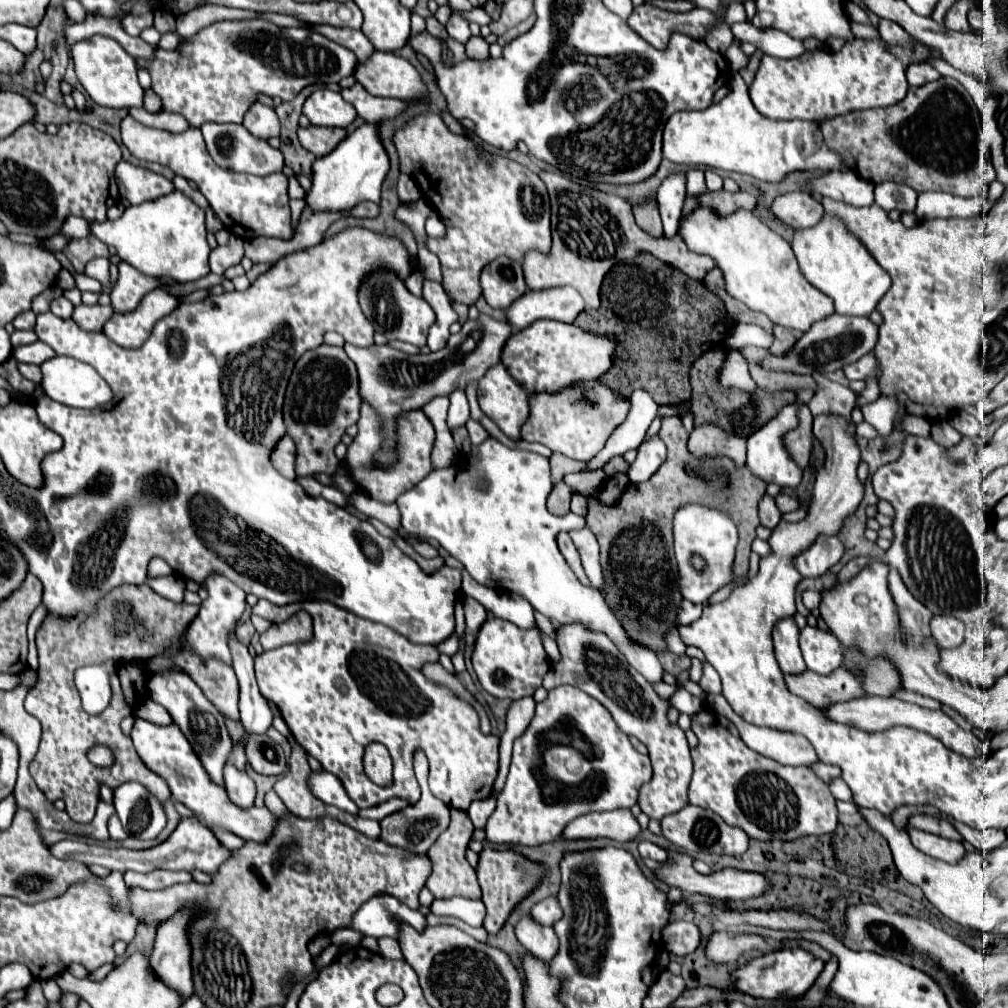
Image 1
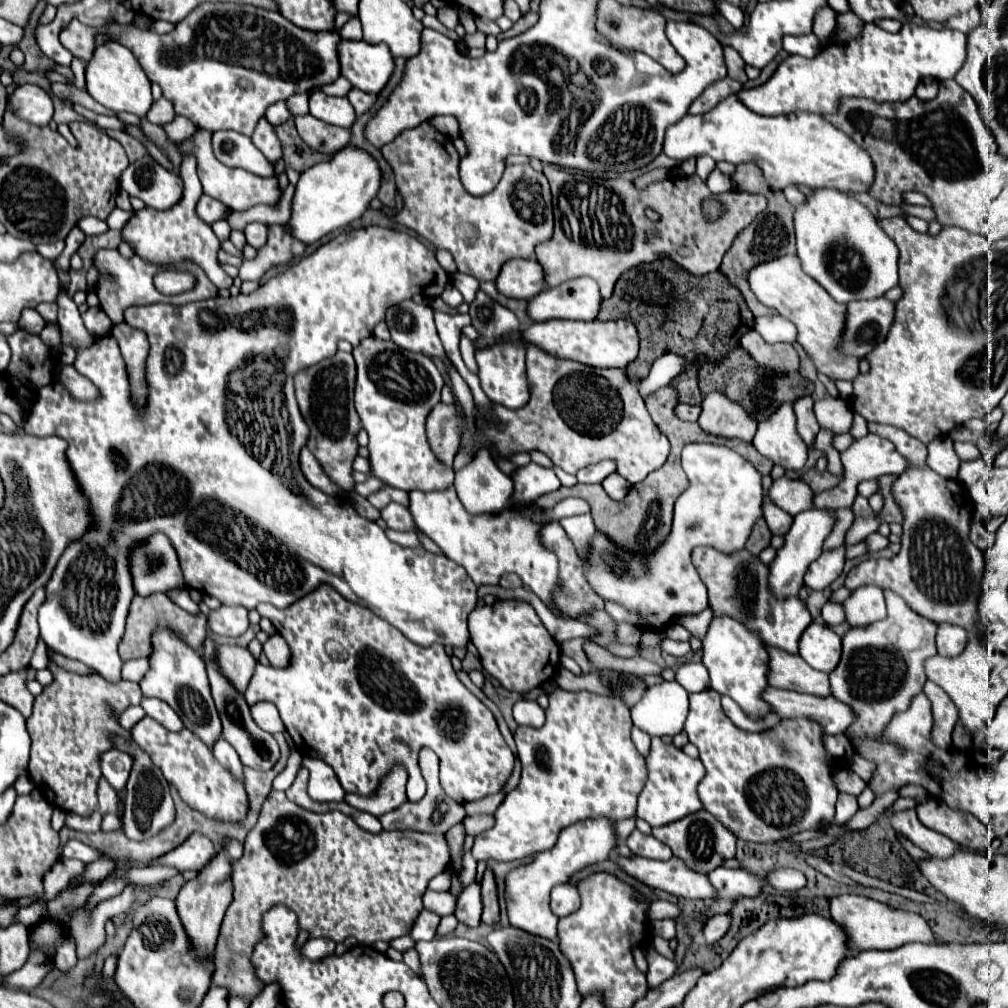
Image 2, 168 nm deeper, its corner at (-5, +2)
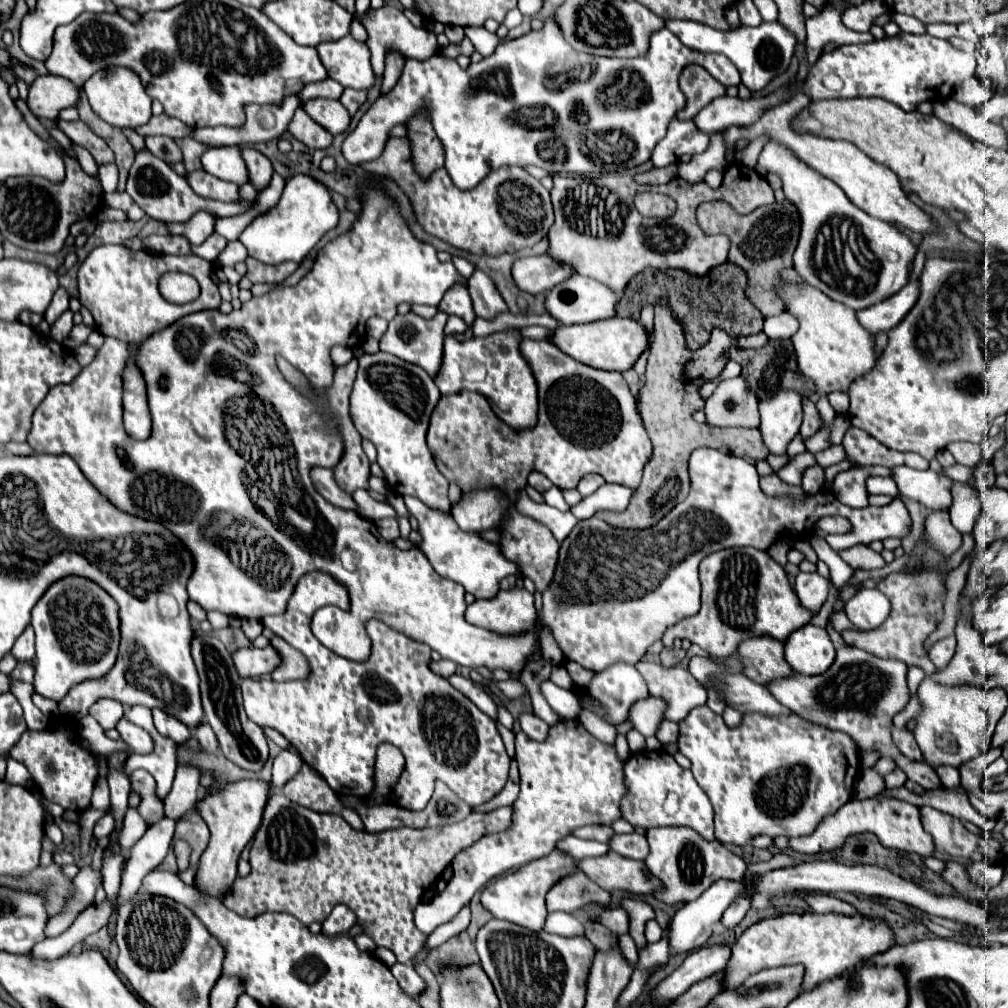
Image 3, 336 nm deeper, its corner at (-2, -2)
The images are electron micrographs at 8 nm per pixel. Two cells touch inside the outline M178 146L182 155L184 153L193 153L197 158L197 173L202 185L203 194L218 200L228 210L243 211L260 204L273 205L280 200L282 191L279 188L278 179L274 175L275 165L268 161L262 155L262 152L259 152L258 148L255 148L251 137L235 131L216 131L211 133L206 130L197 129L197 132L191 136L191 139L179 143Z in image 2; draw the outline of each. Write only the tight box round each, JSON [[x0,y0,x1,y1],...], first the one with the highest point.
[[179,129,282,211],[211,131,275,177]]

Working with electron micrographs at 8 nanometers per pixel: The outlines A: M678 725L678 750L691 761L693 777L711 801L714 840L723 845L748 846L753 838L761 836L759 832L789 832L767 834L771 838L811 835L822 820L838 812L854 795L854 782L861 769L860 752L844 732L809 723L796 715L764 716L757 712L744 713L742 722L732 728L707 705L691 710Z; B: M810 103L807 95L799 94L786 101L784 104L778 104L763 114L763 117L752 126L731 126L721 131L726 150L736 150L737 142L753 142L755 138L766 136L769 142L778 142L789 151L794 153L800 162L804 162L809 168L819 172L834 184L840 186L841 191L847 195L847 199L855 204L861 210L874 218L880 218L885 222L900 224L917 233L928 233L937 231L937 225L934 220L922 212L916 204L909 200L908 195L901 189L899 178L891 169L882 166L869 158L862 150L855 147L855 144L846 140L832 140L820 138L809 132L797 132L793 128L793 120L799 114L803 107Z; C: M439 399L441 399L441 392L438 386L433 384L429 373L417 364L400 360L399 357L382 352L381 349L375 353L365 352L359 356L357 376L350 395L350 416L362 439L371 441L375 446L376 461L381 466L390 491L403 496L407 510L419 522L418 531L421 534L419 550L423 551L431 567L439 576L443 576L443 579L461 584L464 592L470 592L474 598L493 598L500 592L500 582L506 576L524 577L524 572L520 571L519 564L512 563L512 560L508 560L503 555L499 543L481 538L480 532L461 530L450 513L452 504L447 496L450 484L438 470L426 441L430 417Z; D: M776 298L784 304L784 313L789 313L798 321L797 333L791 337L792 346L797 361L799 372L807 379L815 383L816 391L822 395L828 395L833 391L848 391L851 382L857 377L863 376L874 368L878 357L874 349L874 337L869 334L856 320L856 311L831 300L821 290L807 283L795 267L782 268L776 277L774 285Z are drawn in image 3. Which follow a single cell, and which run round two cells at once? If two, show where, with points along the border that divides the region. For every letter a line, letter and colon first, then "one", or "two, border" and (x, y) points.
A: one
B: one
C: two, border (403, 497), (405, 495), (418, 497), (430, 507), (435, 507), (449, 513)
D: one

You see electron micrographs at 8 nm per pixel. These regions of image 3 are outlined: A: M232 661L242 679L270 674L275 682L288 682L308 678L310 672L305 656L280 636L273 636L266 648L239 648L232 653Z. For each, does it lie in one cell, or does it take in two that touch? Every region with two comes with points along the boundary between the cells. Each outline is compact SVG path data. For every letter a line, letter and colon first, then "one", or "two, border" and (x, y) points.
A: two, border (269, 645), (280, 654), (280, 662), (270, 673)

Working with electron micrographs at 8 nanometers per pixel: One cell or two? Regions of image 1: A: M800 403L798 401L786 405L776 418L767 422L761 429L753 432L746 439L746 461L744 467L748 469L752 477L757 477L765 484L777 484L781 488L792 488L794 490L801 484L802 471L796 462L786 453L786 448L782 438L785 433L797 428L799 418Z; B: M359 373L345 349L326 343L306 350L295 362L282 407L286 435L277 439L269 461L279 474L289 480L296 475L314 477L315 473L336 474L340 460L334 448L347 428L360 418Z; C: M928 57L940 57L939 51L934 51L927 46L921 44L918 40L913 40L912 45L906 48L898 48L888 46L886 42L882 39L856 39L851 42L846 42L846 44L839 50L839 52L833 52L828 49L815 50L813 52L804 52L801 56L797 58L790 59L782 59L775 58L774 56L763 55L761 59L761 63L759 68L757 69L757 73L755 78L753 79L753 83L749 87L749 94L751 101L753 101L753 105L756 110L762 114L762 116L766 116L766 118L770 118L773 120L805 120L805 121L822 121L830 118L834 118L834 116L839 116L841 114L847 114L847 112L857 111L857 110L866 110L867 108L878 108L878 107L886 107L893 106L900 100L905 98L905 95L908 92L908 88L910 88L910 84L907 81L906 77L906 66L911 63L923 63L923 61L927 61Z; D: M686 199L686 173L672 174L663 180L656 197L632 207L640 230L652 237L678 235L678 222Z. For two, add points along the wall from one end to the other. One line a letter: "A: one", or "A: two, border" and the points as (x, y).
A: one
B: two, border (286, 435), (291, 438), (295, 446), (293, 469), (296, 474)
C: one
D: two, border (655, 198), (659, 216), (664, 234)

